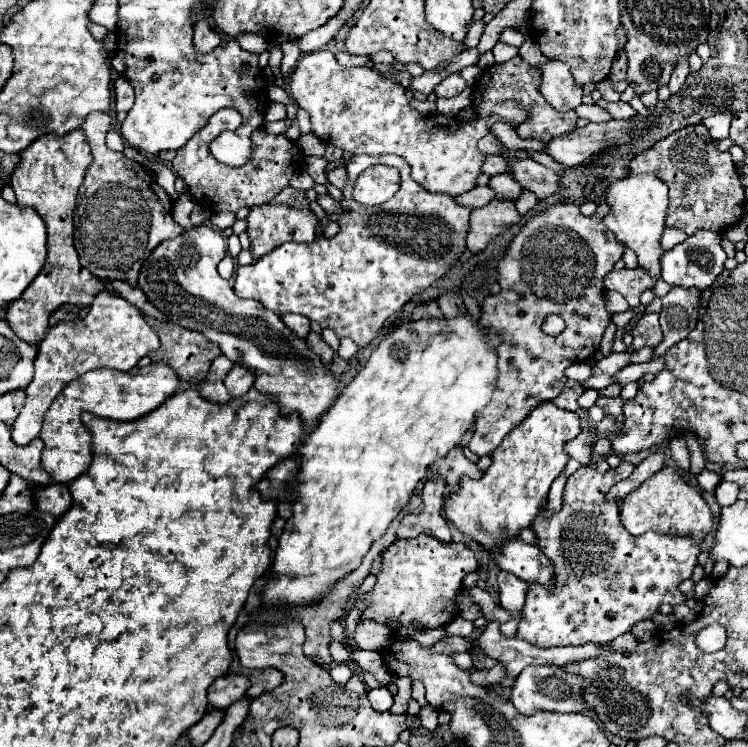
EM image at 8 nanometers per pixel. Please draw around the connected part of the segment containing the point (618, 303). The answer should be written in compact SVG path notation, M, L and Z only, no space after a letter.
M605 291L605 305L611 314L624 312L630 308L625 298L617 291Z

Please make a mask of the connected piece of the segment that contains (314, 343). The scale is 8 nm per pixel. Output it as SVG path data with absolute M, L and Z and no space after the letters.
M309 332L309 336L307 336L307 344L309 344L309 348L311 348L313 352L317 352L317 354L321 356L321 360L323 360L325 364L331 362L331 358L333 358L335 352L329 348L329 344L327 344L319 334Z

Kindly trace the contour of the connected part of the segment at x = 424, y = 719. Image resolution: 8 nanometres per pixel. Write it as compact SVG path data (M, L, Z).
M430 705L422 707L418 715L418 719L420 721L421 726L423 726L429 731L435 730L439 726L438 712L439 712L438 710L434 709Z

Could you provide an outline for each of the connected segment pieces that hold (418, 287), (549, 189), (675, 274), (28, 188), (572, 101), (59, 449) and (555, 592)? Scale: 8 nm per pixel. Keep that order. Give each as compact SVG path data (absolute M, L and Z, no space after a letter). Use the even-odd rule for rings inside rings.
M353 156L347 162L347 172L349 182L343 190L341 206L349 214L341 214L339 234L333 238L317 236L307 244L285 242L255 264L237 266L233 288L237 296L255 298L277 314L303 314L321 328L331 328L337 338L351 338L357 346L367 346L391 314L441 278L461 256L471 210L455 204L447 194L421 190L409 176L409 166L401 156ZM373 164L397 168L401 172L401 188L385 204L365 208L353 200L353 184ZM381 228L389 228L389 238L383 236ZM447 234L455 236L455 240L449 238L449 246L445 246Z
M503 156L509 164L509 170L511 170L511 176L529 192L535 192L535 196L541 200L541 198L547 198L551 196L555 190L557 190L557 172L545 168L543 164L535 162L533 158L509 158L509 156Z
M695 232L685 242L677 244L677 248L663 252L661 256L661 278L673 286L685 286L685 288L697 288L705 290L713 284L713 280L723 272L723 262L727 254L721 246L721 236L717 232Z
M75 128L73 132L67 132L63 136L57 134L45 134L33 140L21 154L21 160L11 176L11 188L15 190L17 204L19 206L31 206L35 208L41 218L47 224L47 260L37 278L29 284L29 288L21 294L19 300L15 300L7 310L7 320L11 324L11 330L25 342L37 344L45 338L49 328L49 314L57 310L63 304L75 304L75 306L89 306L97 292L111 290L113 288L101 280L97 280L89 270L85 270L79 264L77 250L73 246L73 210L77 200L77 190L83 184L85 172L89 168L89 162L93 162L91 148L85 140L85 134L81 128Z
M547 60L545 64L539 64L537 70L543 72L539 92L553 108L567 112L581 104L581 88L573 82L567 64L561 64L559 60Z
M159 362L159 364L147 364L143 368L131 368L129 372L119 372L119 370L93 370L87 372L85 376L79 376L73 380L69 386L63 388L63 392L55 398L51 404L45 424L41 428L40 438L45 442L43 454L41 454L41 464L53 478L53 482L67 484L75 480L79 474L87 472L91 464L91 432L85 428L81 422L83 410L103 416L103 418L113 418L113 420L137 420L143 414L151 412L157 408L157 404L163 404L171 394L175 394L179 388L179 378L173 372L171 366Z
M623 460L617 468L609 468L605 474L597 472L591 466L581 466L575 474L569 476L563 506L559 512L547 516L547 506L541 508L537 520L533 520L531 530L537 536L537 546L553 560L557 580L553 580L553 588L541 588L541 584L529 584L525 606L519 614L517 636L537 644L541 648L549 646L577 646L585 642L601 642L607 644L621 634L631 632L631 628L651 618L659 612L661 604L683 604L687 598L679 590L679 584L691 578L691 572L697 564L695 558L695 540L689 536L665 536L657 532L645 532L641 536L633 536L625 532L625 526L619 520L619 504L613 500L605 500L609 488L619 480L619 476L629 476L633 472L633 464Z

